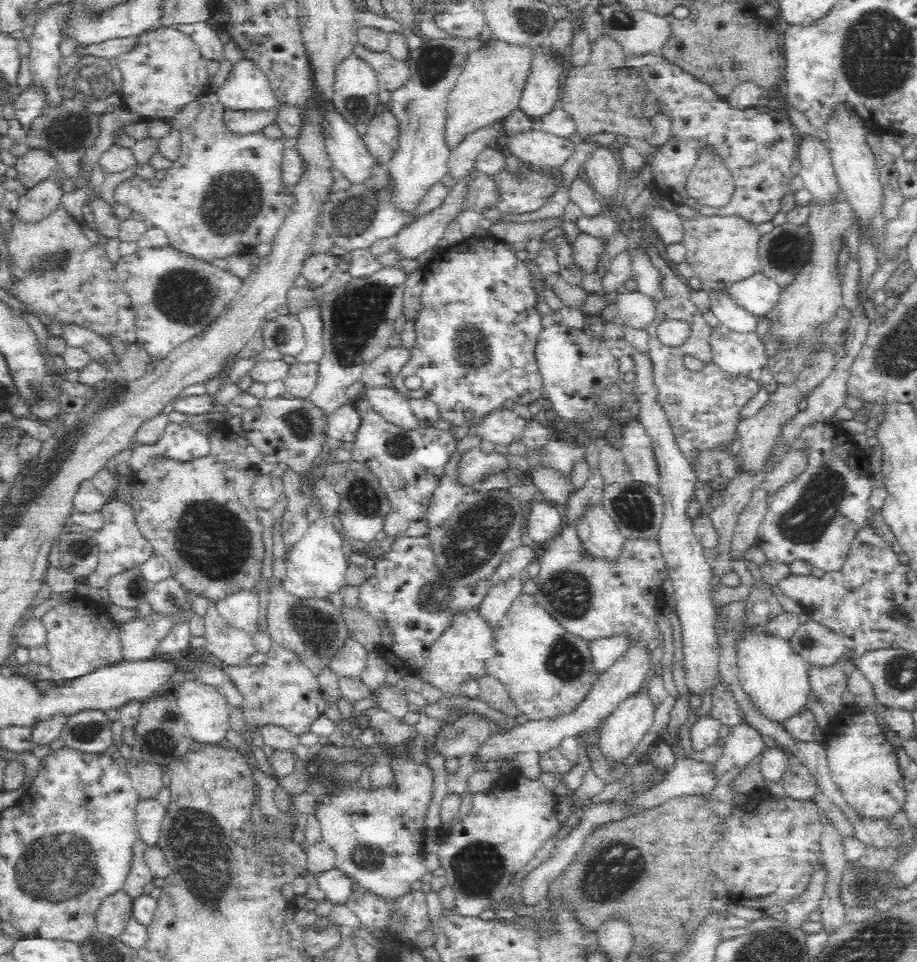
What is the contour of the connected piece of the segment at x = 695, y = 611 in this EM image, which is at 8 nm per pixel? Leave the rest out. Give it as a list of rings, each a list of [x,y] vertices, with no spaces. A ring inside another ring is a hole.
[[[634,349],[630,357],[634,363],[634,367],[630,370],[634,372],[634,381],[630,382],[630,392],[638,407],[637,418],[646,429],[652,443],[652,452],[656,461],[654,467],[658,473],[656,486],[664,506],[664,516],[656,539],[662,549],[677,598],[677,615],[683,633],[683,668],[687,670],[686,685],[691,693],[701,695],[706,687],[712,688],[715,685],[719,676],[716,668],[716,606],[710,596],[708,552],[694,536],[693,516],[689,515],[690,504],[695,501],[698,479],[675,443],[671,424],[659,401],[654,364],[649,352]]]

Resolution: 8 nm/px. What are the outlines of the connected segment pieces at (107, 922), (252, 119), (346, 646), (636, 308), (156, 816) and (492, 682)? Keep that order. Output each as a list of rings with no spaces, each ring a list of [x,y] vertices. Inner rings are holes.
[[[123,889],[114,891],[97,908],[95,928],[104,934],[118,937],[132,918],[134,899]]]
[[[279,104],[272,108],[254,108],[252,110],[236,110],[223,106],[223,119],[228,128],[236,134],[260,132],[277,122]]]
[[[351,635],[346,636],[342,646],[330,658],[328,667],[338,677],[345,675],[359,677],[361,670],[364,670],[367,653],[366,648],[360,642],[356,641]]]
[[[631,285],[614,301],[617,315],[623,324],[644,330],[653,320],[655,314],[654,300],[650,299]]]
[[[142,798],[135,806],[135,826],[147,846],[156,845],[166,807],[157,798]]]
[[[488,675],[479,676],[477,680],[480,684],[479,701],[488,705],[491,710],[500,712],[505,718],[518,720],[521,713],[517,706],[512,703],[502,684]]]

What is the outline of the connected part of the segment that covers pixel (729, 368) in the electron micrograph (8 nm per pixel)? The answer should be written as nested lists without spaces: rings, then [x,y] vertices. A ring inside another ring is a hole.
[[[719,322],[715,327],[712,327],[708,342],[711,349],[712,365],[736,378],[744,377],[760,382],[760,386],[768,392],[769,396],[776,392],[778,382],[770,370],[769,359],[766,357],[761,338],[755,330],[738,332]]]

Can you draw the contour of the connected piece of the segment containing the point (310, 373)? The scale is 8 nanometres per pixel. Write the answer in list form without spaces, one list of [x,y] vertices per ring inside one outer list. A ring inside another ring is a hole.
[[[299,362],[289,366],[283,380],[287,395],[299,399],[307,399],[314,390],[319,379],[320,362]]]

